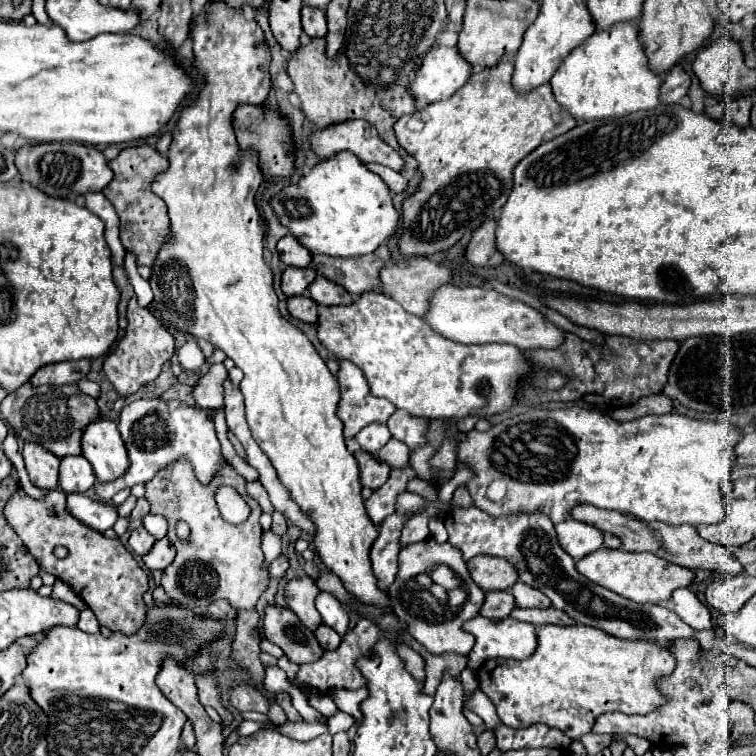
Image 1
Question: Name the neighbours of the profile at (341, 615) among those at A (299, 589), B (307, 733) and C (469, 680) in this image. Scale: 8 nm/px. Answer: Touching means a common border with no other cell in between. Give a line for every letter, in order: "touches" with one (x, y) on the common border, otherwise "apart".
A: touches (316, 607)
B: apart
C: apart

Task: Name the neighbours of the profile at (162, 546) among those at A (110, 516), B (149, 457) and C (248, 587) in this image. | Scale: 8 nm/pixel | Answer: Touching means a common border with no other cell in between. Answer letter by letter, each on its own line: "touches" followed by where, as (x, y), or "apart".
A: apart
B: apart
C: touches (174, 549)

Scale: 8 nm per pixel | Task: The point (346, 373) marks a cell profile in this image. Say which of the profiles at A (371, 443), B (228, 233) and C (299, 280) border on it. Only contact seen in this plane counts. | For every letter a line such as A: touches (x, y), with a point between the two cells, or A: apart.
A: touches (367, 425)
B: touches (337, 407)
C: apart

